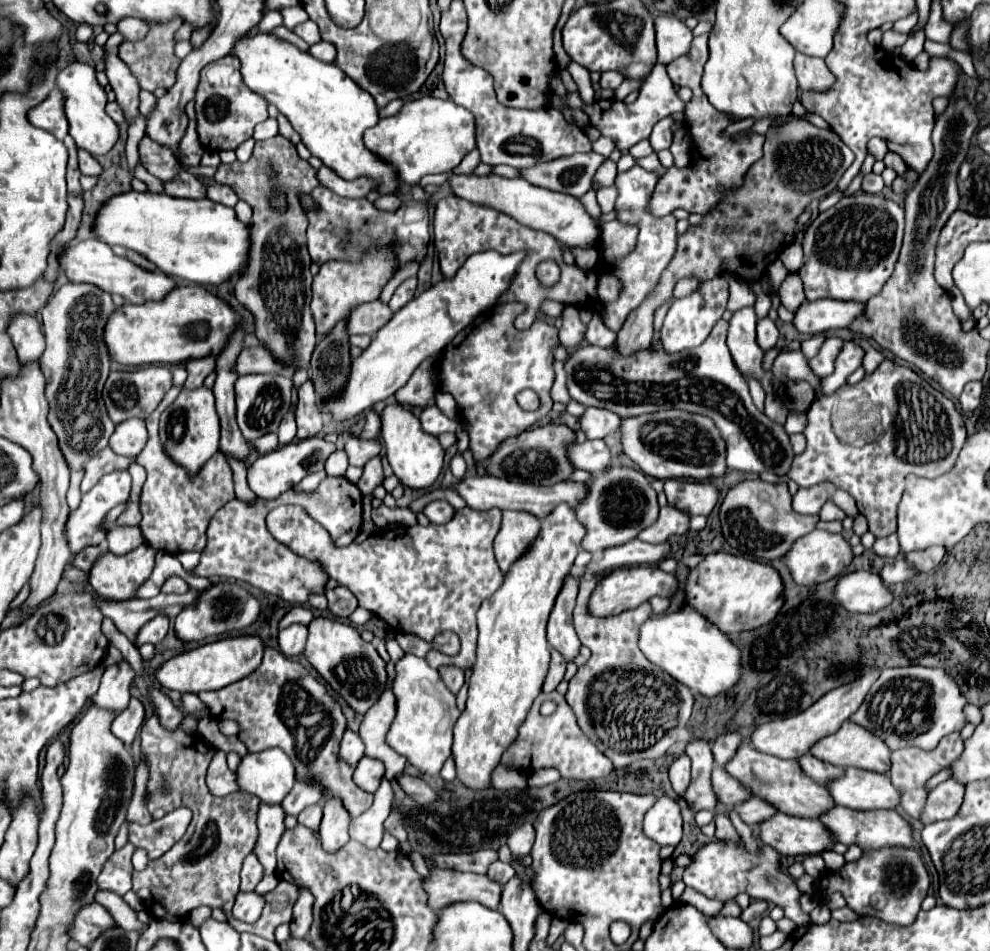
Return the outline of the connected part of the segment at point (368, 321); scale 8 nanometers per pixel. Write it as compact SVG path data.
M381 299L359 305L347 317L347 333L349 335L359 335L359 333L373 335L373 333L377 333L377 329L381 329L389 321L391 315L393 315L393 311Z

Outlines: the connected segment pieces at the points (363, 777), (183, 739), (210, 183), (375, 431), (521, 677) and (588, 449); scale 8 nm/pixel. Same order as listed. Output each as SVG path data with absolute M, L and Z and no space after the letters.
M365 755L365 757L357 763L353 779L357 781L357 785L359 785L361 789L365 789L365 791L369 791L369 793L375 793L377 787L379 787L379 783L381 783L381 779L383 779L383 775L385 775L383 763L381 763L379 759L373 759L373 757L367 757L367 755Z
M153 715L141 729L141 751L143 757L149 763L149 783L147 783L147 792L149 794L147 808L149 813L153 815L153 819L167 815L171 809L175 807L189 807L193 811L193 819L191 825L185 833L185 837L181 841L177 841L177 845L173 845L165 855L161 855L155 861L149 861L147 869L141 873L133 873L133 891L143 899L145 909L149 915L155 915L157 919L185 919L187 913L195 907L201 905L209 905L211 909L221 907L225 913L229 913L229 909L233 907L237 889L239 889L239 871L243 865L243 859L251 853L251 849L255 849L257 843L257 807L259 807L259 799L253 795L241 795L241 793L233 793L227 797L213 797L207 791L205 785L205 773L207 767L215 755L215 747L209 747L199 735L191 735L185 733L183 729L165 729L159 723L159 715Z
M199 175L199 179L201 179L201 183L207 187L207 197L211 199L211 201L215 201L215 203L221 203L221 205L225 205L225 207L235 207L237 205L237 195L233 193L233 189L229 189L227 185L221 185L221 183L217 183L213 177L201 177Z
M369 411L369 413L367 413L365 427L363 427L363 431L359 433L359 439L377 441L377 439L379 439L379 429L381 429L381 423L379 423L379 413L375 413L375 411Z
M559 503L553 513L541 519L541 531L529 549L511 565L501 587L481 603L477 611L479 623L479 645L477 645L477 663L473 667L473 675L469 679L469 699L465 711L459 715L455 723L455 739L453 739L453 755L457 765L459 781L469 789L487 789L491 785L491 773L501 761L503 751L509 747L509 741L517 735L517 725L525 721L525 713L529 705L533 705L535 697L541 693L541 685L545 681L549 669L549 643L545 639L545 625L549 613L553 609L555 597L559 595L565 579L571 575L573 561L581 549L581 541L585 537L585 527L577 521L575 511L569 503Z
M601 439L585 441L585 443L569 443L567 459L575 469L583 469L589 473L603 473L609 467L611 451Z

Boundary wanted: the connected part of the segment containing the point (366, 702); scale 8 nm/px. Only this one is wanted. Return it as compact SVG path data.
M315 617L309 623L309 639L305 647L305 659L317 669L317 673L355 709L365 715L367 709L381 697L385 691L385 661L379 657L373 645L365 643L361 635L335 619Z

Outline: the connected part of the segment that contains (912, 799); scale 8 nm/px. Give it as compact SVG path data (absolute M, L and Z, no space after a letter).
M951 733L951 735L945 735L939 745L935 749L931 749L929 753L921 751L921 749L897 749L891 753L891 769L889 769L889 777L893 781L893 785L899 785L899 789L903 791L903 797L901 797L901 807L903 811L917 819L921 817L921 811L925 807L925 799L927 799L927 783L937 771L949 767L953 761L957 761L963 753L963 739L959 733Z

